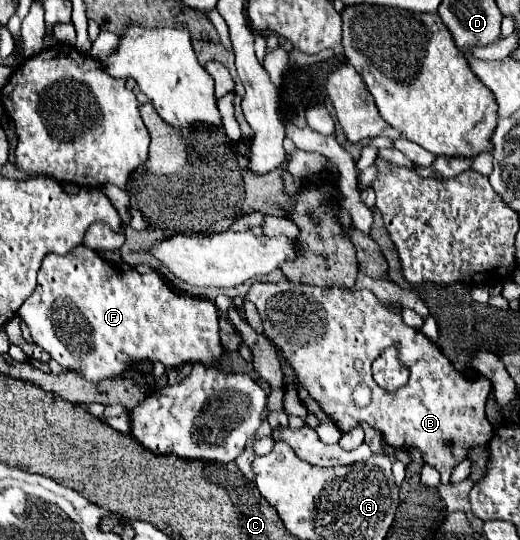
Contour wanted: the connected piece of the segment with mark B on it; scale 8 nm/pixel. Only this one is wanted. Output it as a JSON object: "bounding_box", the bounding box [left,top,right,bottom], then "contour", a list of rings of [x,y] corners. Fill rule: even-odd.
{"bounding_box":[247,281,495,485],"contour":[[[277,281],[253,283],[247,299],[255,303],[261,323],[263,335],[275,343],[285,363],[295,373],[295,385],[307,389],[309,397],[319,405],[319,409],[339,427],[339,431],[347,433],[355,425],[363,421],[373,429],[381,431],[387,445],[395,449],[417,449],[425,461],[439,471],[441,483],[447,485],[453,469],[467,457],[467,453],[477,445],[487,445],[491,435],[495,433],[491,423],[485,417],[485,403],[491,393],[491,381],[479,377],[479,381],[465,379],[451,361],[437,349],[437,345],[427,339],[419,329],[407,327],[401,319],[401,313],[395,313],[387,305],[383,305],[369,289],[349,291],[343,287],[309,287],[305,283],[293,281]],[[387,347],[397,347],[397,355],[403,367],[409,371],[409,381],[397,391],[387,391],[373,381],[371,363],[377,359],[381,351]]]}

